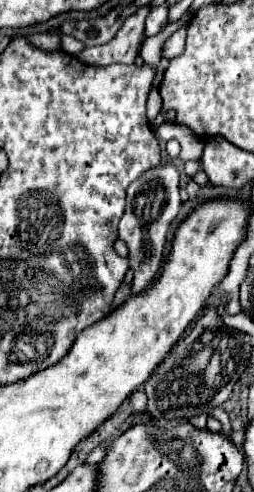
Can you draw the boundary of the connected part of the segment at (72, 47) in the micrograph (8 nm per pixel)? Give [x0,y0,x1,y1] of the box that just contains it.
[48,29,85,56]

